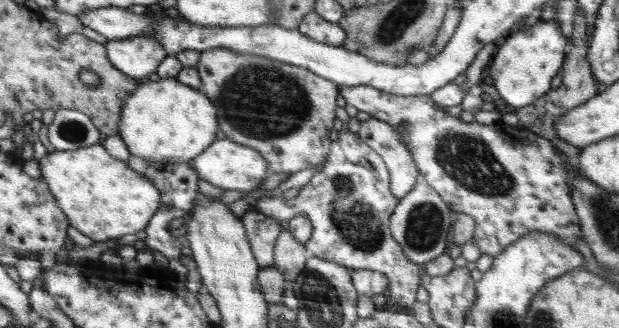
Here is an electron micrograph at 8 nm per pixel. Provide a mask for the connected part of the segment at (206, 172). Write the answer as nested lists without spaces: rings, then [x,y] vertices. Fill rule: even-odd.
[[[224,138],[224,140],[214,142],[214,146],[195,159],[195,170],[201,179],[205,179],[222,190],[248,192],[263,186],[264,179],[269,175],[270,167],[269,160],[266,160],[261,152]]]

